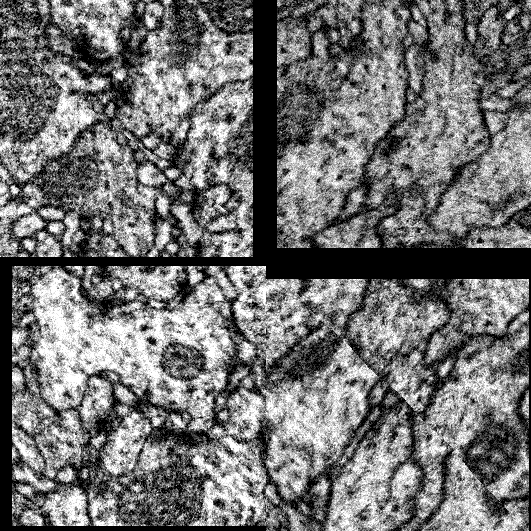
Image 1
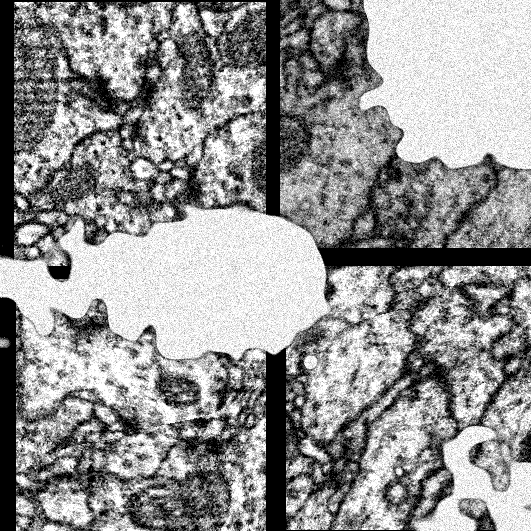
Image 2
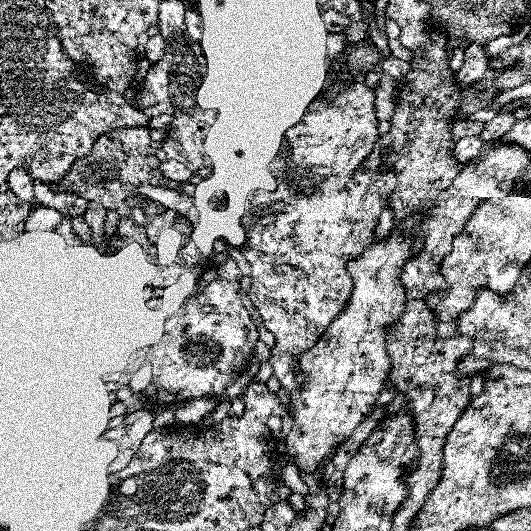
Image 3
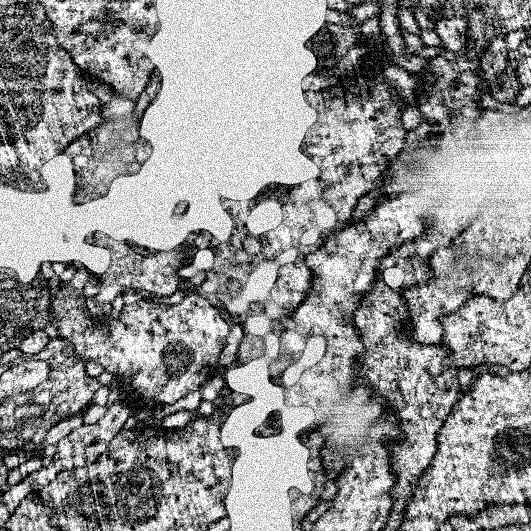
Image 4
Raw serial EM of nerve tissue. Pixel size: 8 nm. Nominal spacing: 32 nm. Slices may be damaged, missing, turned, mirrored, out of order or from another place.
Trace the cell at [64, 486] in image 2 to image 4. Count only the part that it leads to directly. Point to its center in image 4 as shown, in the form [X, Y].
[31, 521]

